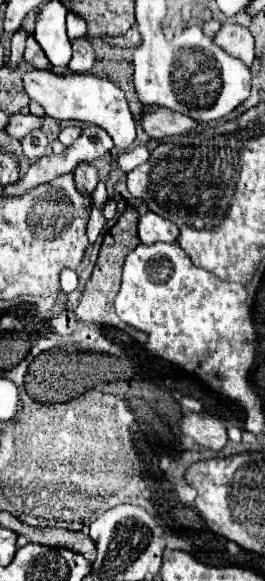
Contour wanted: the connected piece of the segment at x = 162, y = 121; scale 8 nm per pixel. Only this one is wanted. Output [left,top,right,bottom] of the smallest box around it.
[140,105,198,139]

